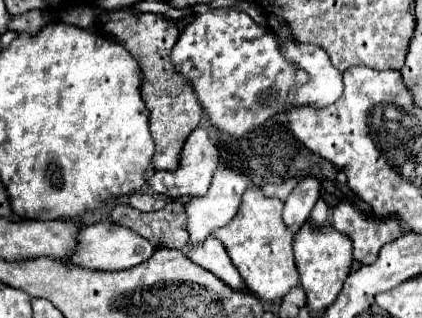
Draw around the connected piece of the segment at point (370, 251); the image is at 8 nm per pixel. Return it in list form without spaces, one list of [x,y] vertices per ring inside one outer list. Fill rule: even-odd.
[[[340,203],[338,207],[334,207],[332,225],[354,243],[354,259],[360,263],[374,261],[384,243],[394,241],[402,235],[398,219],[382,221],[360,213],[348,203]]]

